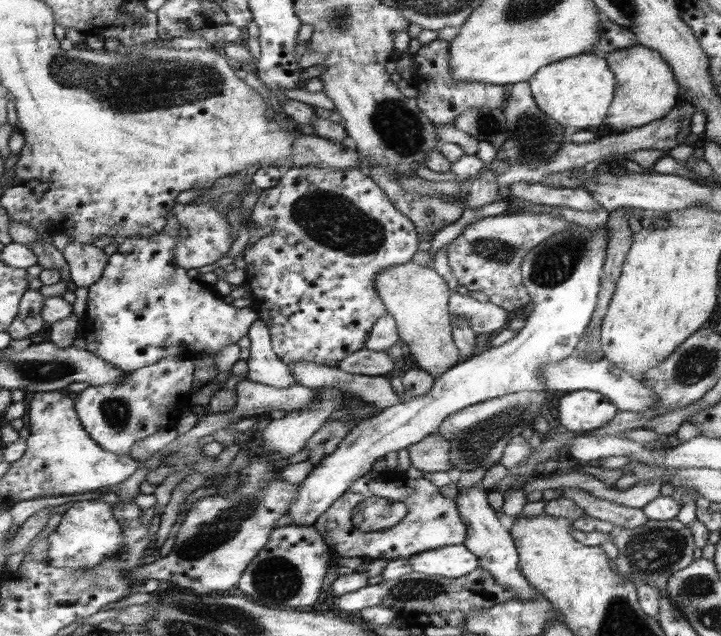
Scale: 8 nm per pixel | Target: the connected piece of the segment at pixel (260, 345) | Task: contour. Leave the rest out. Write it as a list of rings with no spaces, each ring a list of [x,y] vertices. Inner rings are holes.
[[[258,319],[250,327],[250,357],[247,359],[247,378],[274,388],[296,385],[291,368],[273,351],[271,336],[263,320]]]

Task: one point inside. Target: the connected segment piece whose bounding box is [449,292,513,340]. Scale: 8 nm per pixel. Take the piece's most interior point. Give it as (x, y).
(485, 318)

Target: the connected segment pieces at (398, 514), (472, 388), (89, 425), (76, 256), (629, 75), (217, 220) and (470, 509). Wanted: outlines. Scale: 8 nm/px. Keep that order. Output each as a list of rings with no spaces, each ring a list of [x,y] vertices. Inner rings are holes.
[[[370,497],[358,503],[352,511],[352,522],[358,533],[370,534],[397,525],[408,514],[409,508],[398,501]]]
[[[572,222],[566,230],[545,240],[540,246],[530,248],[529,254],[525,256],[521,266],[522,280],[529,291],[530,303],[533,304],[533,312],[525,318],[526,325],[515,331],[512,340],[498,347],[490,346],[441,374],[433,382],[428,394],[416,397],[407,395],[403,403],[395,404],[392,408],[384,408],[372,418],[356,420],[354,428],[349,430],[333,454],[325,456],[314,466],[299,485],[299,494],[295,496],[289,511],[290,518],[294,519],[290,525],[314,524],[349,490],[354,482],[372,471],[372,465],[377,460],[383,459],[389,452],[398,452],[402,448],[412,447],[422,439],[436,435],[441,424],[450,415],[469,406],[510,393],[546,390],[543,378],[541,378],[541,370],[546,365],[563,361],[570,355],[575,355],[576,344],[584,332],[587,332],[587,327],[593,320],[598,303],[597,296],[601,290],[602,268],[606,264],[607,230],[606,225],[605,229],[592,233],[585,227],[582,228],[580,224]]]
[[[170,356],[156,364],[132,371],[119,383],[90,385],[76,393],[74,408],[86,432],[102,448],[118,456],[130,455],[134,442],[152,436],[158,430],[172,429],[179,419],[178,392],[188,394],[192,390],[194,364],[185,357]]]
[[[69,242],[62,250],[69,262],[70,279],[77,287],[92,287],[104,275],[106,255],[93,244]]]
[[[634,45],[602,54],[616,76],[616,95],[605,125],[612,130],[626,132],[662,119],[680,102],[679,84],[673,68],[656,49]]]
[[[208,203],[202,205],[176,204],[172,209],[174,218],[179,220],[179,240],[175,246],[175,261],[180,268],[193,273],[200,267],[217,262],[232,246],[229,222],[222,213],[212,209]]]
[[[478,484],[470,488],[458,490],[455,501],[458,512],[467,526],[467,537],[463,545],[475,554],[479,560],[479,566],[488,569],[498,584],[512,589],[515,598],[520,600],[535,599],[541,594],[526,580],[519,569],[519,554],[516,543],[510,534],[507,523],[492,509],[488,503],[488,491]]]

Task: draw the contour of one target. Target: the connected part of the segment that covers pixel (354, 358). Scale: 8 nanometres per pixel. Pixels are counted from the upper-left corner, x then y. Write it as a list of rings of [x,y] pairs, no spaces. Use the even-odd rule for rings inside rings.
[[[364,348],[346,356],[337,367],[350,374],[383,377],[389,372],[401,368],[388,353],[370,348]]]

